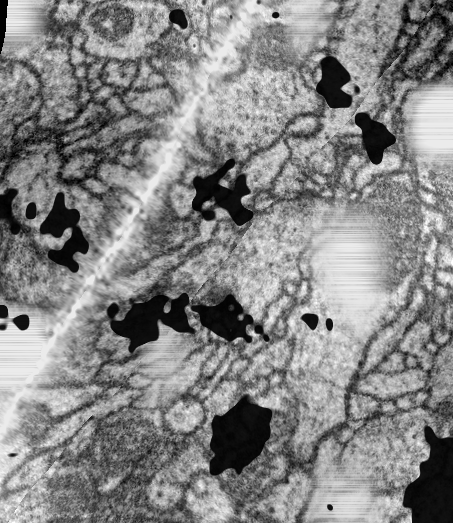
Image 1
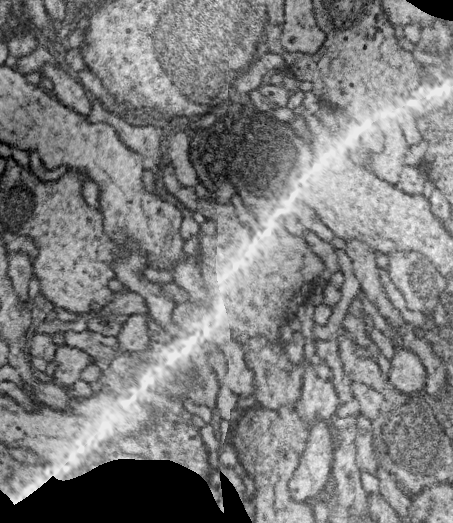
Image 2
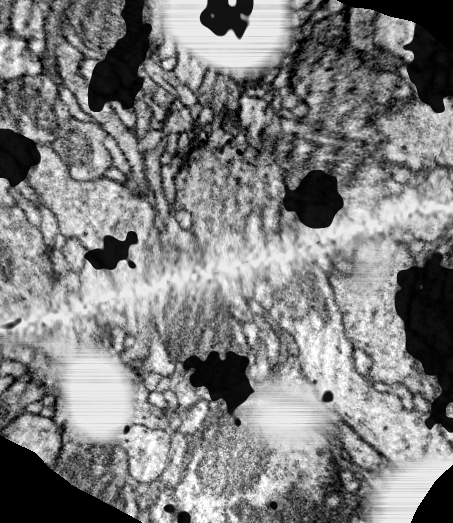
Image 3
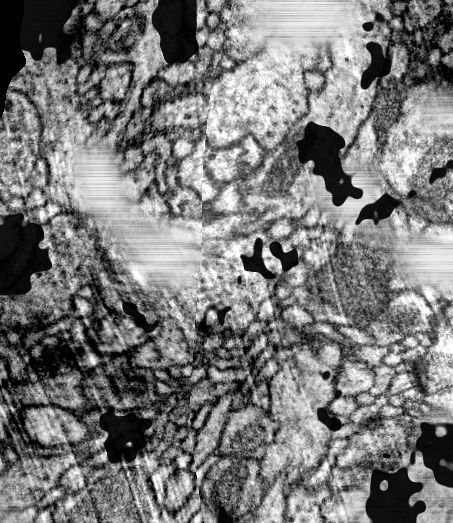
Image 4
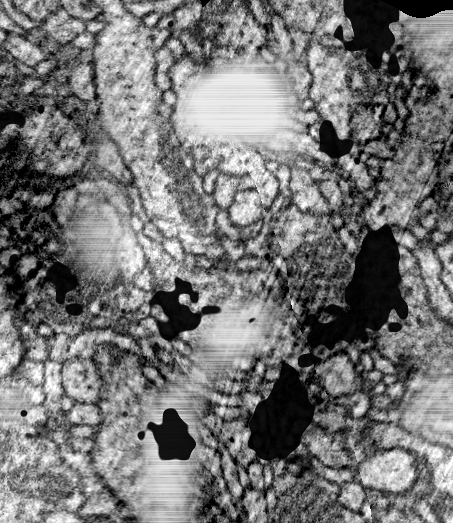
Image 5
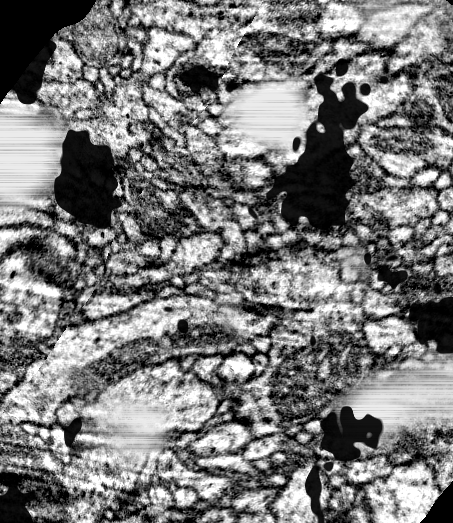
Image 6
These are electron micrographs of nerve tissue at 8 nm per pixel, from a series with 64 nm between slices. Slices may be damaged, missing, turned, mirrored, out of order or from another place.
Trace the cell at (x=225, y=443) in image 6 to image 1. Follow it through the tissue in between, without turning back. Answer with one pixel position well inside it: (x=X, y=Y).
(x=118, y=176)

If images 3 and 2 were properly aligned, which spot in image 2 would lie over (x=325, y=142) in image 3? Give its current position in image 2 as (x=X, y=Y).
(x=168, y=391)

